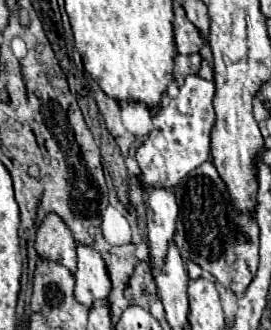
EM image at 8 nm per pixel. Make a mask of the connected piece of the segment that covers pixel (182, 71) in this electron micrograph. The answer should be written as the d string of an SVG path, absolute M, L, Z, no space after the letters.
M177 55L175 57L175 83L181 83L187 75L195 75L201 65L201 55Z

